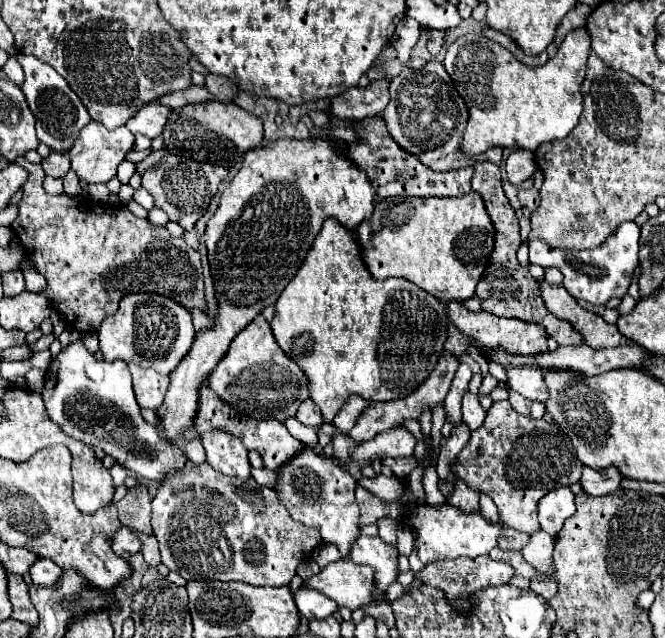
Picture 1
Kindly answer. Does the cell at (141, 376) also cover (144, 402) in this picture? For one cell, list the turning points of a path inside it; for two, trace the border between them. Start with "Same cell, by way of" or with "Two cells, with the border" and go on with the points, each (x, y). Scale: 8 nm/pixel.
Same cell, by way of (146, 389)

